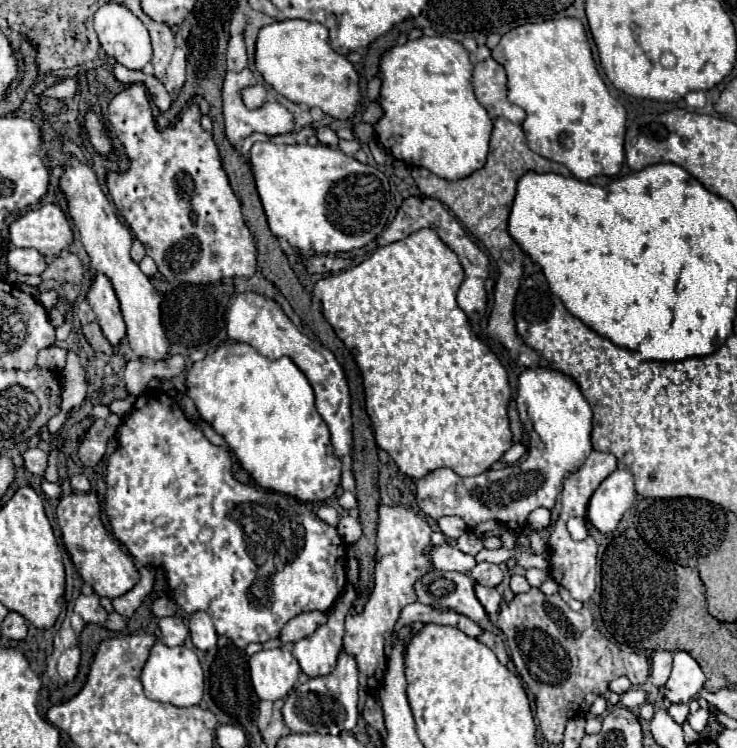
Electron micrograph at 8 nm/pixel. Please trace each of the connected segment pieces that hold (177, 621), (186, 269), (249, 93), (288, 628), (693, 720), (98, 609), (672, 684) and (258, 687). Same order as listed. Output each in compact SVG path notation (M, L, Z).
M180 616L158 618L158 630L160 630L162 642L168 646L180 646L188 638L188 628Z
M132 84L116 94L108 106L108 122L116 138L122 142L130 166L126 172L108 170L106 186L120 216L132 234L144 244L146 254L156 262L158 272L166 280L208 284L236 276L248 278L256 272L254 236L242 220L240 202L230 188L212 134L204 132L200 126L200 116L198 104L190 104L182 110L182 116L176 120L176 124L160 130L154 124L150 100L142 84Z
M246 86L244 90L240 90L240 96L248 108L260 108L262 104L266 104L266 88L264 86Z
M304 612L304 614L298 614L296 618L292 618L280 630L280 636L278 638L280 638L282 644L294 644L300 638L310 636L324 622L326 622L326 614L322 614L322 612Z
M699 709L694 713L690 713L687 718L687 722L696 731L701 732L705 729L708 724L710 713L707 710Z
M80 594L74 604L74 612L78 612L84 622L94 622L100 626L104 626L106 616L108 616L108 612L100 606L100 600L96 594L90 594L90 596Z
M674 652L674 666L664 686L664 696L670 702L688 704L692 698L698 696L702 684L704 672L700 670L698 662L688 652Z
M288 648L260 650L248 660L252 686L260 700L284 698L298 680L300 666Z

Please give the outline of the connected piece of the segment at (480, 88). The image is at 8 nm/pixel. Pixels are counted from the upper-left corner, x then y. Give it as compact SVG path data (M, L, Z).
M494 58L476 62L470 82L472 82L478 102L486 108L490 118L502 116L516 124L520 124L524 120L524 116L526 116L524 110L520 110L520 106L512 104L506 96L506 92L508 92L506 74L504 74L504 68Z

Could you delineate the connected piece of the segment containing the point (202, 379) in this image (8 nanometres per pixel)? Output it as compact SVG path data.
M228 342L204 360L194 362L186 370L184 386L200 418L224 438L240 466L256 480L258 486L280 490L280 494L292 494L292 498L300 498L302 502L324 502L336 492L340 486L342 462L336 458L330 442L330 430L314 406L312 386L290 358L268 360L248 344Z

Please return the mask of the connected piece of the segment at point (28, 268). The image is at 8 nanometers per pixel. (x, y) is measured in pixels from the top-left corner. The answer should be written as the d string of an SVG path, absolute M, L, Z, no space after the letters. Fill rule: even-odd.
M14 248L8 252L8 266L20 274L42 274L46 260L38 250Z

